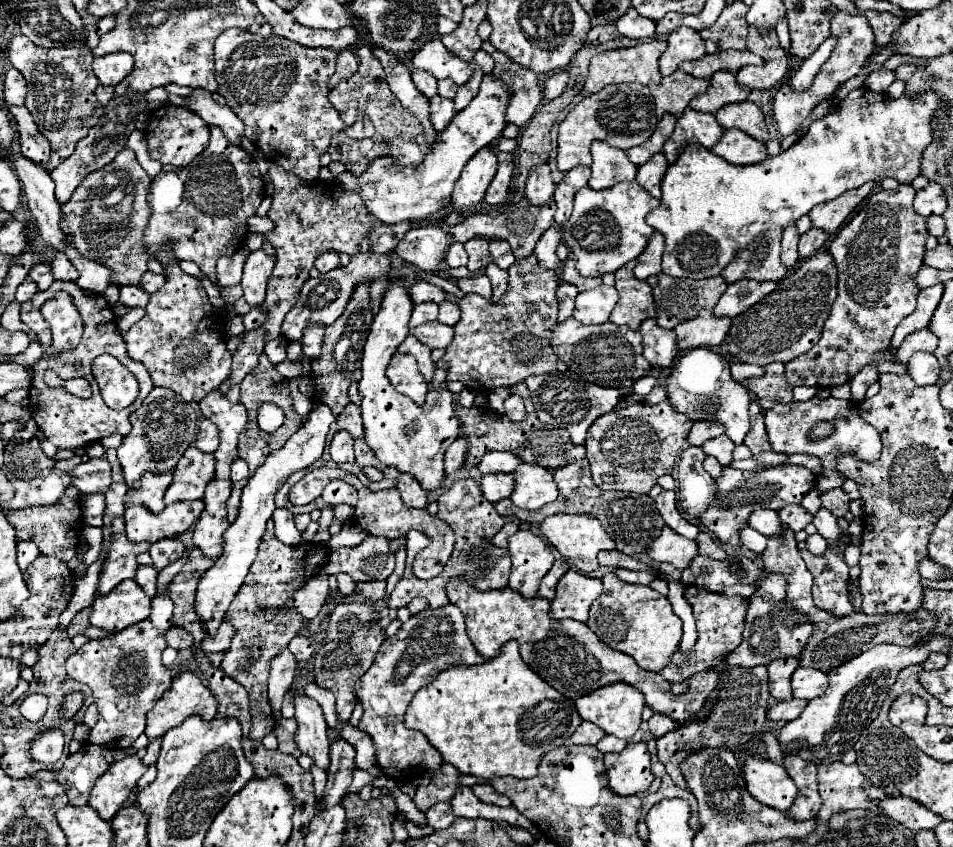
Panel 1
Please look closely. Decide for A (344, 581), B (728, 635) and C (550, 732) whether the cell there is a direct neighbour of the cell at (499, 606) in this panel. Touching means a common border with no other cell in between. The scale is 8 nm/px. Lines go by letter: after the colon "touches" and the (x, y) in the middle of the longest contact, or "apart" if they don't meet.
A: apart
B: touches (700, 671)
C: touches (531, 668)

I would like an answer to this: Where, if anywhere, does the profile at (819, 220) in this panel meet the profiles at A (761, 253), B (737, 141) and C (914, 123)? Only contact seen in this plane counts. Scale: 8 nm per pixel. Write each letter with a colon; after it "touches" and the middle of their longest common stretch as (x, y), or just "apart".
A: apart
B: apart
C: touches (842, 194)

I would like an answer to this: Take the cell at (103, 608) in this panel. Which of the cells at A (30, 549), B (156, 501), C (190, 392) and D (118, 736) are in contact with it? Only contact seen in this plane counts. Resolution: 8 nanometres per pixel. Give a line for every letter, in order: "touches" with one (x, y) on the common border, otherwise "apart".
A: apart
B: apart
C: apart
D: touches (136, 622)

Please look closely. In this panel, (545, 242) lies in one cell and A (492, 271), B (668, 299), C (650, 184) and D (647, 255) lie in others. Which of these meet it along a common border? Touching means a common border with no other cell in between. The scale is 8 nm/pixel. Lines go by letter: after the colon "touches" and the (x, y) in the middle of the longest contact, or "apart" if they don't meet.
A: apart
B: apart
C: apart
D: apart

